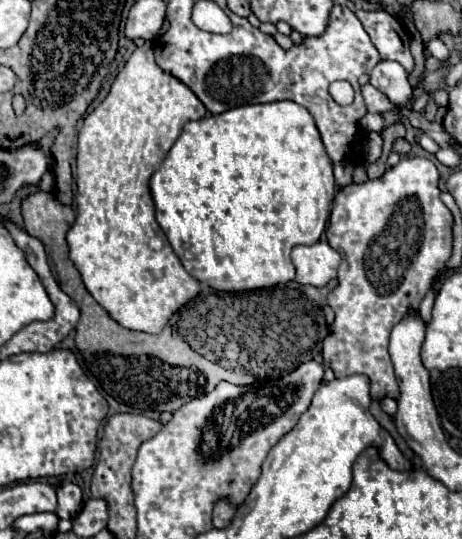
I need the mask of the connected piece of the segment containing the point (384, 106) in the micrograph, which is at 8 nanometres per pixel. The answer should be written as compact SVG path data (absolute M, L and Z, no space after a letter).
M372 85L362 87L362 97L364 97L364 103L370 113L388 113L388 111L396 109L396 105L384 93L374 89Z

